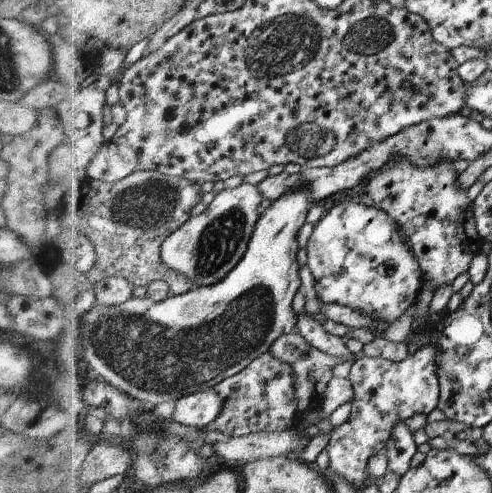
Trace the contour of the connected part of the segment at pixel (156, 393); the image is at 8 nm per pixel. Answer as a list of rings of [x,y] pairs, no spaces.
[[[309,188],[293,190],[287,196],[283,196],[281,200],[274,201],[263,213],[262,219],[259,220],[257,232],[255,232],[255,236],[251,240],[250,247],[242,263],[223,282],[219,282],[219,284],[194,287],[185,294],[172,294],[167,300],[161,302],[157,302],[153,297],[148,295],[144,298],[132,298],[125,304],[117,306],[94,305],[87,302],[79,310],[81,324],[75,341],[70,348],[70,351],[77,356],[78,364],[92,375],[102,378],[109,382],[109,384],[114,384],[115,388],[119,388],[121,392],[126,392],[129,396],[135,397],[139,402],[151,408],[159,406],[163,402],[171,402],[171,400],[179,401],[186,396],[213,389],[229,377],[243,372],[243,370],[250,367],[260,356],[269,353],[282,336],[297,331],[300,317],[293,310],[293,300],[297,298],[299,290],[302,291],[301,284],[303,284],[301,274],[299,274],[299,268],[301,268],[301,264],[299,264],[299,232],[307,224],[307,216],[309,216],[309,210],[311,210],[313,205],[314,202],[311,200],[311,190]]]

